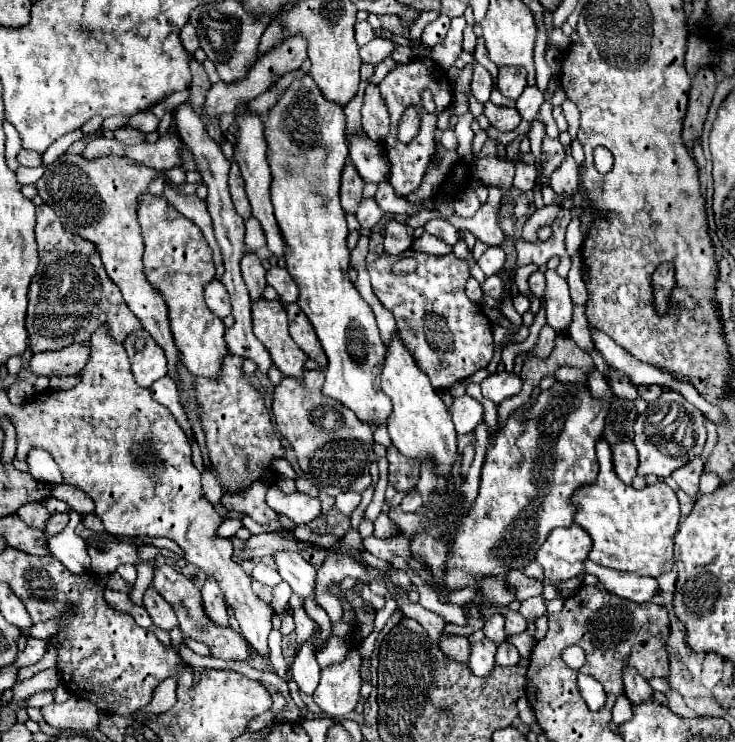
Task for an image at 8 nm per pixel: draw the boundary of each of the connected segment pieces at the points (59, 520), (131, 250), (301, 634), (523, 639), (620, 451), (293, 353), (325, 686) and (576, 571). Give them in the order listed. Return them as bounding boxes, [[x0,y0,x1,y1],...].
[[44,513,68,537],[34,153,186,377],[289,593,316,653],[506,631,534,657],[612,443,638,485],[252,299,306,377],[314,647,360,719],[536,525,592,599]]

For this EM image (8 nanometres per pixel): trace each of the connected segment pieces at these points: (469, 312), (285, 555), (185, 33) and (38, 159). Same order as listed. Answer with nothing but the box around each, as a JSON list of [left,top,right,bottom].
[[368,249,494,389],[272,551,316,599],[180,23,198,53],[16,151,42,167]]

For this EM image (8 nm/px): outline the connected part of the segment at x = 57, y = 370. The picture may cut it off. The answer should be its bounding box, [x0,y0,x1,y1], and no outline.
[30,343,90,375]

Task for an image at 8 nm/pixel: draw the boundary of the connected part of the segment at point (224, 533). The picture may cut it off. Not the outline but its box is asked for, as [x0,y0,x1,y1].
[216,519,242,538]

